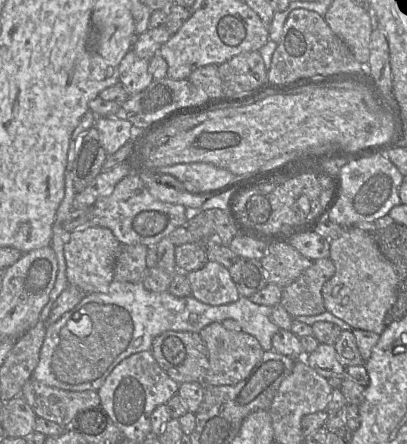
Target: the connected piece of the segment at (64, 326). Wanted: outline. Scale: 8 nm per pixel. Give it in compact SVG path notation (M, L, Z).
M113 280L106 293L90 293L70 311L46 329L40 349L39 362L32 377L48 386L67 391L98 391L112 370L132 354L150 351L153 339L165 331L187 331L198 333L210 323L221 323L225 319L235 320L246 334L255 337L264 352L272 349L272 337L280 330L271 320L272 307L258 305L241 297L229 304L211 306L200 302L192 295L176 297L168 290L152 292L142 282L120 282Z

